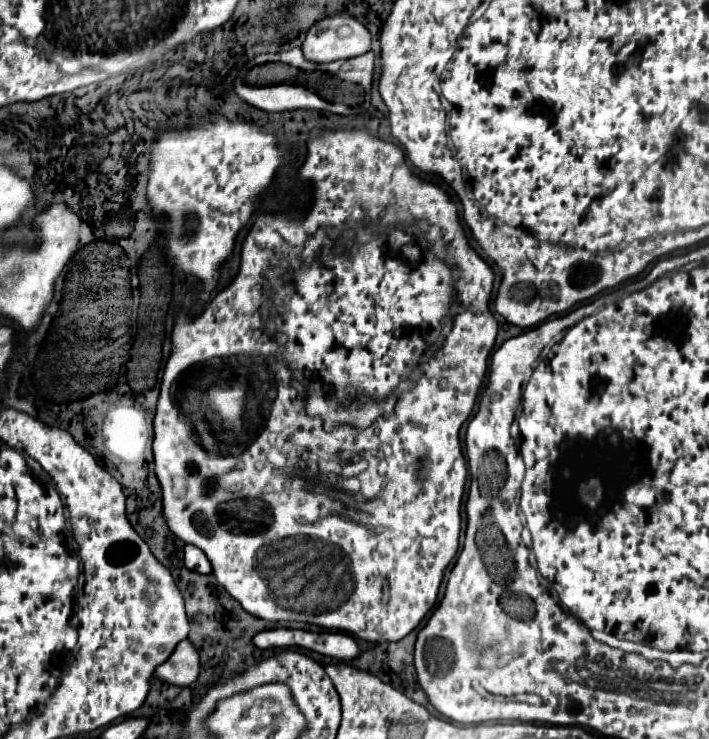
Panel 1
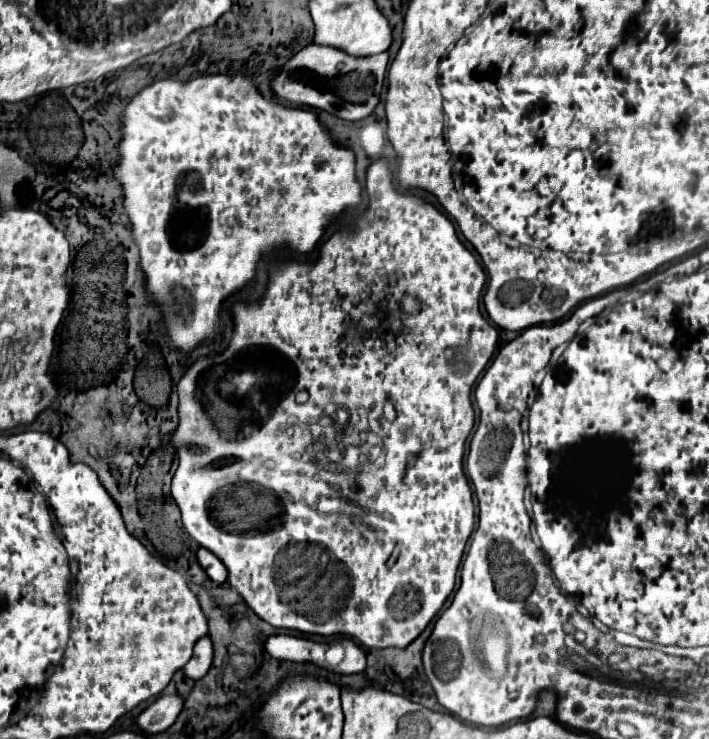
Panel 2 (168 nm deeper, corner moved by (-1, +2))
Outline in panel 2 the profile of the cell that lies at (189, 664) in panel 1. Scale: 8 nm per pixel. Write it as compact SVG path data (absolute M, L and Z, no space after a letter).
M202 637L196 647L194 647L194 655L192 659L186 663L184 667L184 673L190 677L190 679L202 679L210 665L212 665L212 657L214 657L214 649L212 649L212 641L210 637Z

